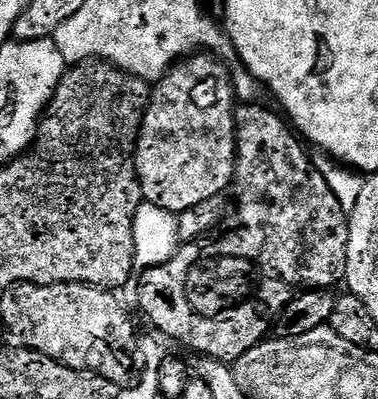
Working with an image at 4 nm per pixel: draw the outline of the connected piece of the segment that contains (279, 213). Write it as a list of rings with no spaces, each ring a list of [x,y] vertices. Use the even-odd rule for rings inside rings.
[[[261,103],[238,104],[234,109],[236,147],[234,149],[232,211],[213,232],[207,232],[199,240],[183,243],[168,262],[155,268],[145,269],[141,273],[142,285],[138,288],[138,304],[142,307],[143,314],[150,319],[151,326],[159,328],[168,339],[175,340],[176,343],[183,344],[184,347],[191,348],[194,352],[199,352],[197,354],[199,357],[211,360],[223,362],[237,360],[239,356],[262,343],[264,337],[271,331],[274,317],[288,302],[292,302],[294,296],[297,296],[299,292],[308,292],[315,288],[333,289],[335,287],[333,284],[337,280],[339,283],[343,279],[346,270],[348,230],[350,229],[348,214],[340,206],[340,202],[334,191],[328,186],[328,182],[318,173],[315,161],[313,159],[310,161],[309,154],[302,149],[303,141],[296,135],[295,129],[277,111],[269,112],[268,109],[262,107]]]

